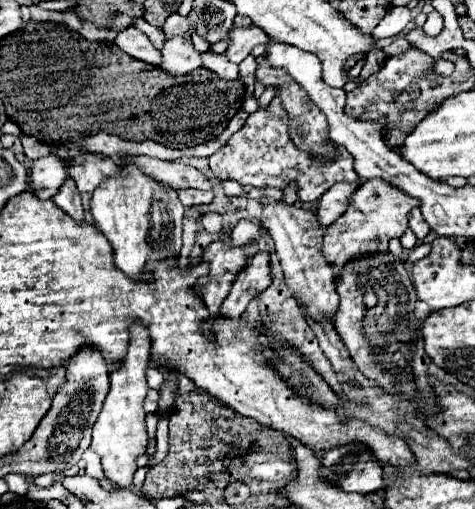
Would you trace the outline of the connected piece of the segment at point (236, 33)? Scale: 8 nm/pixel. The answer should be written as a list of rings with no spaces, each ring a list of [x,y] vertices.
[[[249,26],[249,28],[235,28],[229,30],[229,44],[225,50],[225,56],[229,58],[229,62],[239,64],[257,44],[267,44],[269,36],[257,28],[257,26]]]

